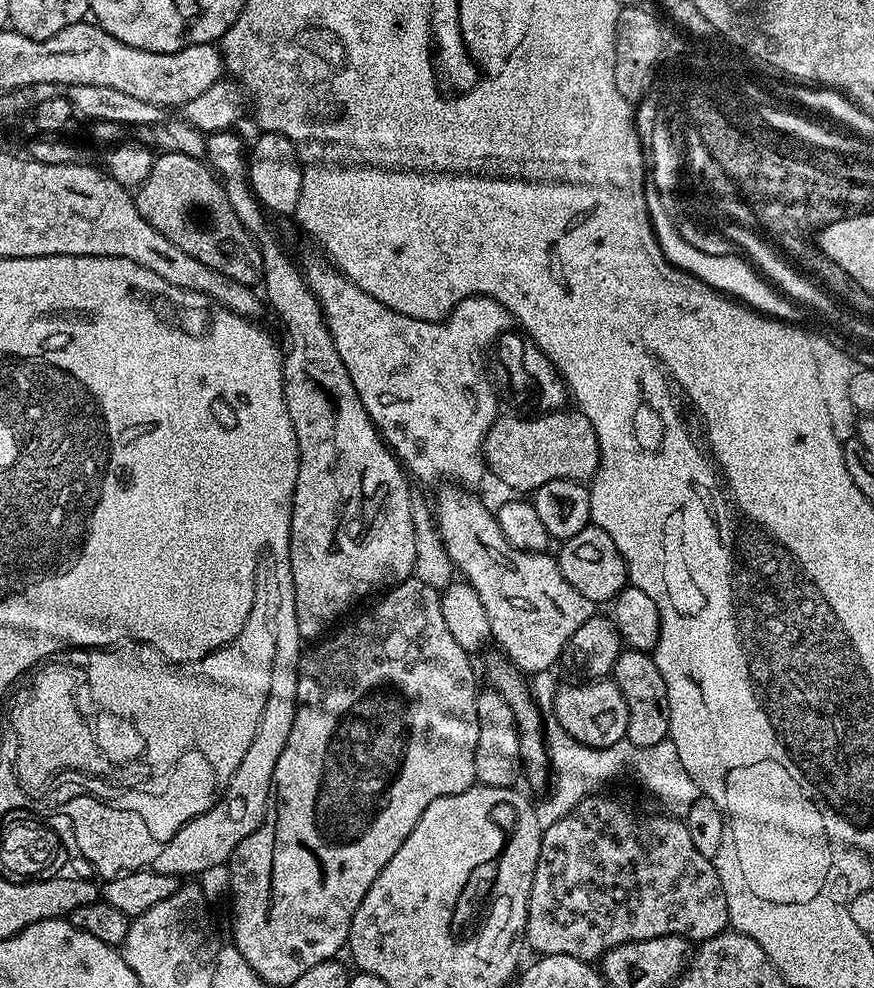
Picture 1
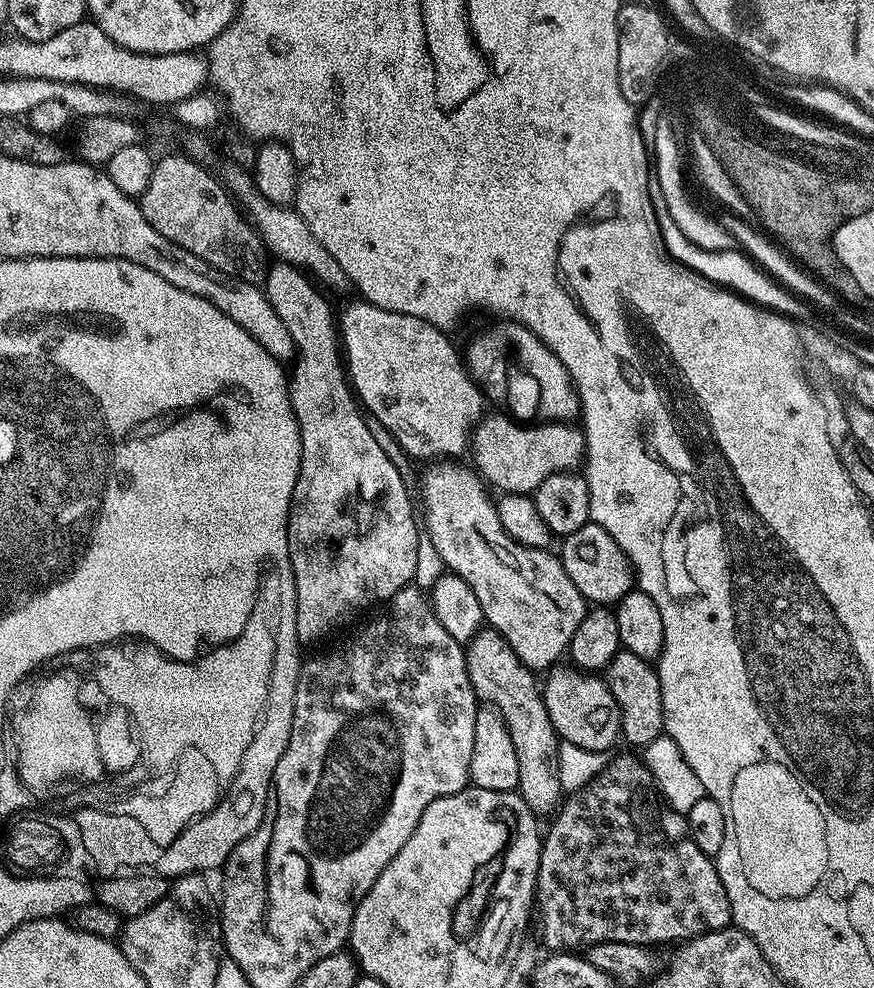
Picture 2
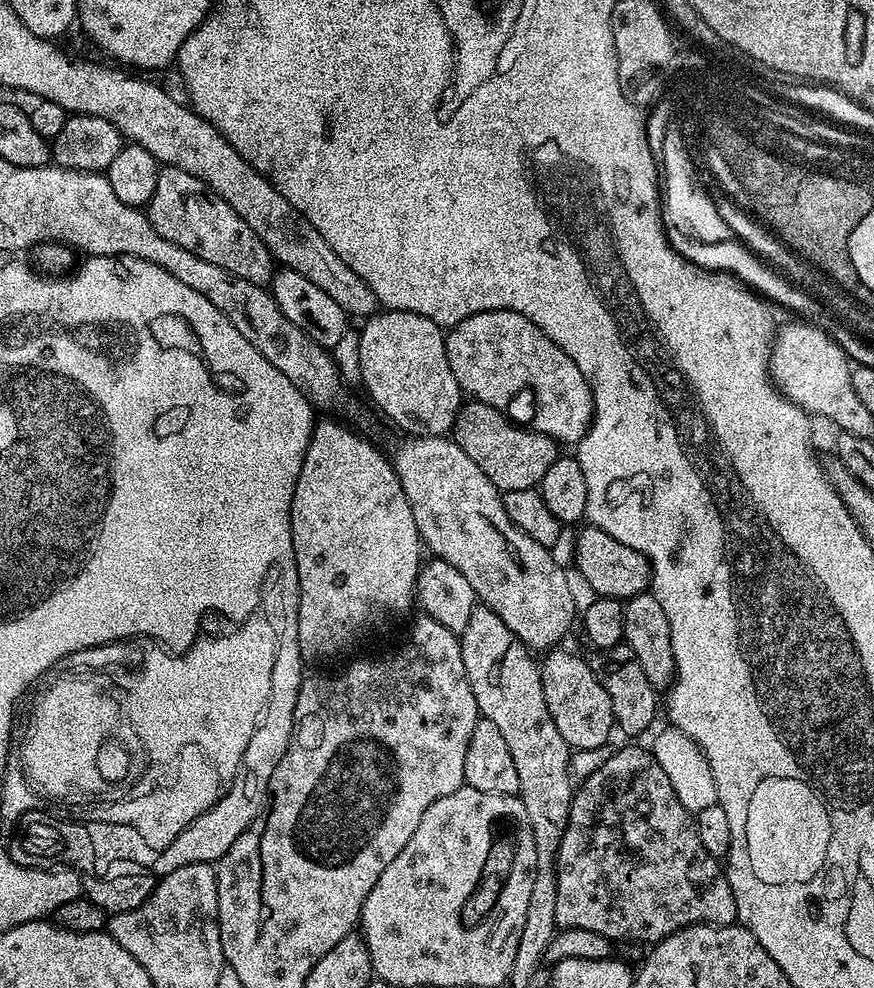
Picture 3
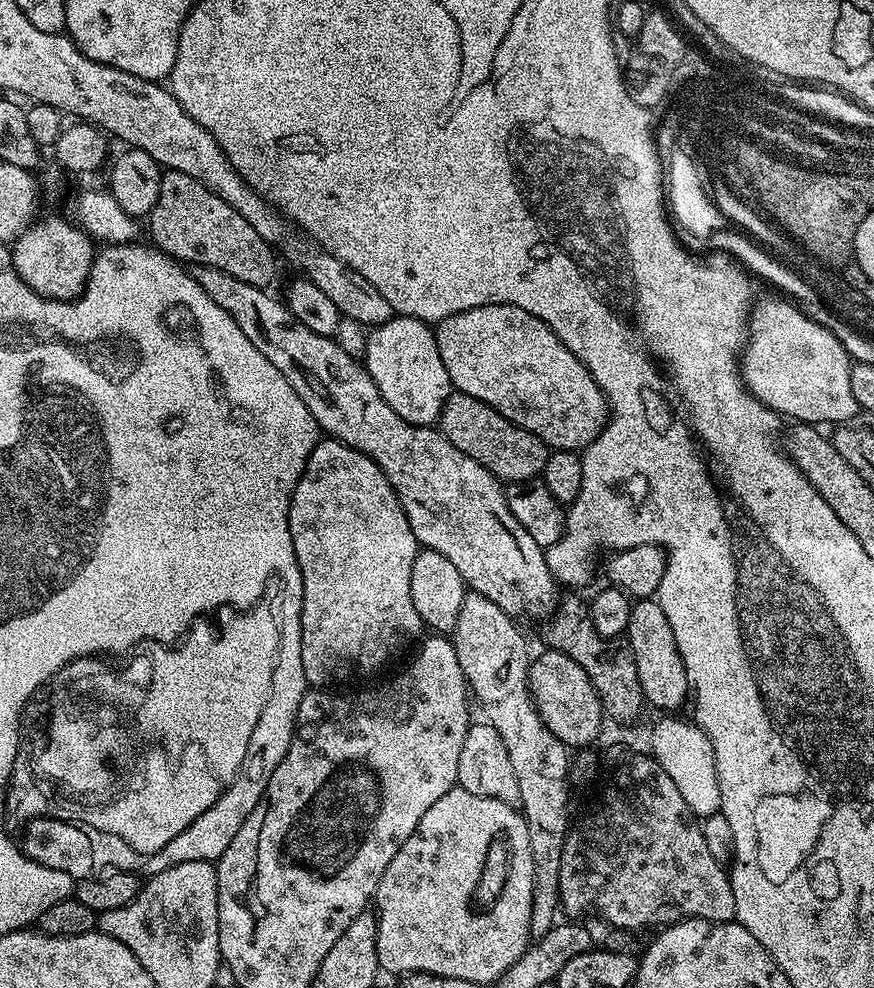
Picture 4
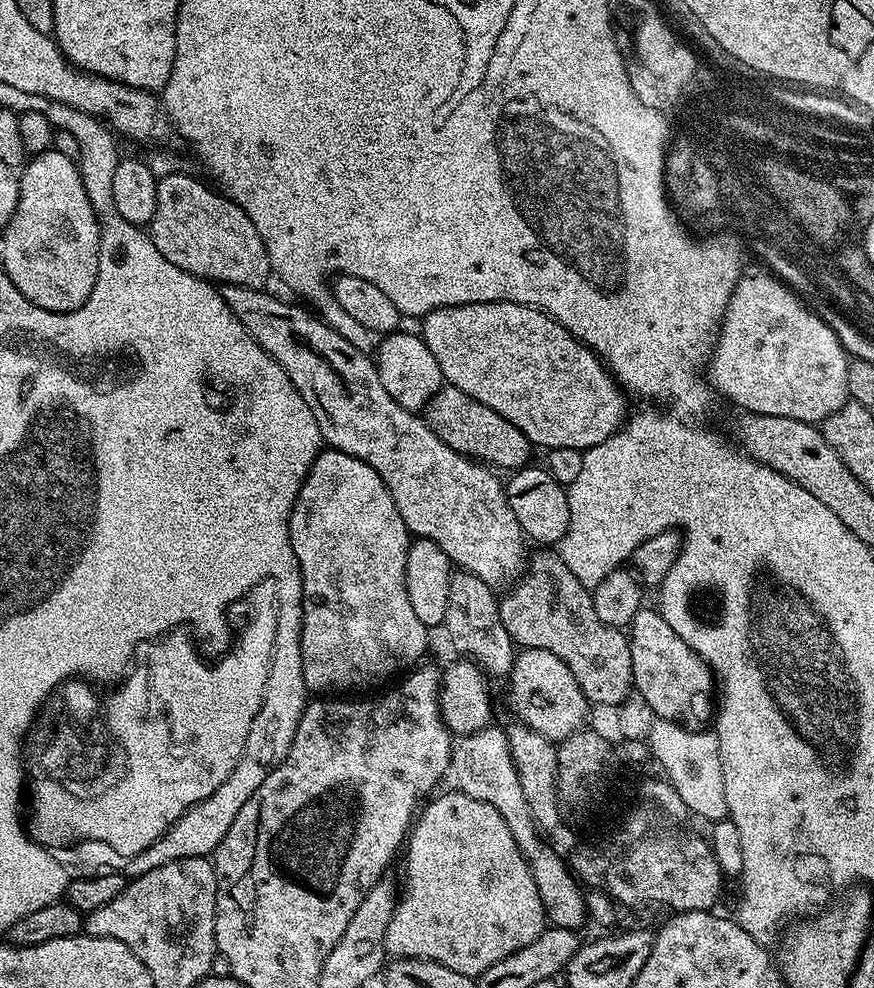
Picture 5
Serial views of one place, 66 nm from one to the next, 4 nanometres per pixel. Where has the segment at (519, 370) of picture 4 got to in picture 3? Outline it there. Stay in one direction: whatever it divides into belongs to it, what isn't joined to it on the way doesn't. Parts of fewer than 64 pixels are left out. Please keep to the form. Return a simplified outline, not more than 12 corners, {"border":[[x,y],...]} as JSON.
{"border":[[530,318],[447,329],[465,397],[504,410],[523,388],[535,431],[575,446],[592,425],[582,370]]}

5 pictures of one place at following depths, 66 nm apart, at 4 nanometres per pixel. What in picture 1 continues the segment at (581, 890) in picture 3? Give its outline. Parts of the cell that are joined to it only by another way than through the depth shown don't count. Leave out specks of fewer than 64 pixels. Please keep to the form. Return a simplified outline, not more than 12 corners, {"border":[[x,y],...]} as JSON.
{"border":[[587,796],[540,833],[526,944],[599,961],[729,927],[683,819]]}

